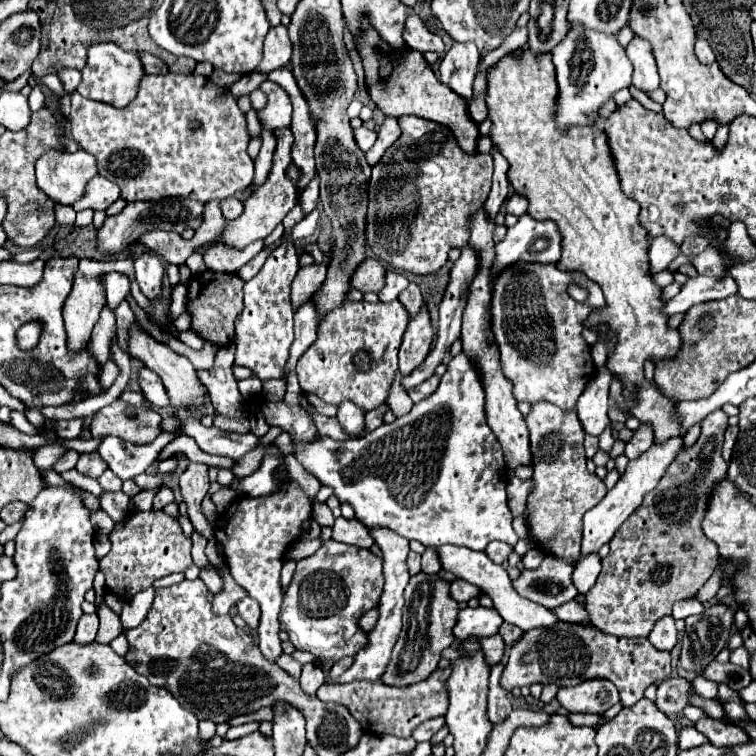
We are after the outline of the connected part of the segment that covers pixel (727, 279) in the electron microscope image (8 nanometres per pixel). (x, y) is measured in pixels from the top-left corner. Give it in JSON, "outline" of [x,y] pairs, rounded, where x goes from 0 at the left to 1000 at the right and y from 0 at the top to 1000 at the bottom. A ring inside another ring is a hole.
{"outline":[[[964,362],[951,368],[922,365],[922,368],[914,368],[893,394],[882,397],[877,410],[882,418],[890,418],[896,413],[909,413],[919,402],[935,399],[935,397],[954,397],[970,389],[975,389],[975,373],[970,373]]]}

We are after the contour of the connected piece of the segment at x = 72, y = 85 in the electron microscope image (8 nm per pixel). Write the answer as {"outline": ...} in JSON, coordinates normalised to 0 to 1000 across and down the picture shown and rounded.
{"outline":[[[91,90],[91,93],[86,93],[86,95],[78,95],[75,101],[81,103],[86,122],[99,122],[102,111],[107,108],[107,98],[104,98],[104,93],[99,93],[99,90]]]}

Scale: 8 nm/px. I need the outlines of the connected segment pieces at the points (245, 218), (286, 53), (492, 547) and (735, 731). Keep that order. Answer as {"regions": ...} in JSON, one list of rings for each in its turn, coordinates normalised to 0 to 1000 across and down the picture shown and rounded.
{"regions":[[[[369,169],[364,172],[364,183],[366,183],[366,196],[364,196],[361,204],[361,222],[358,222],[351,243],[329,265],[324,265],[321,283],[313,291],[300,294],[298,304],[282,320],[276,320],[276,323],[271,323],[271,325],[266,325],[261,331],[263,336],[271,336],[271,331],[279,328],[287,320],[319,331],[319,328],[324,328],[327,323],[332,323],[337,317],[348,317],[351,312],[356,312],[364,304],[366,296],[372,296],[372,291],[377,288],[377,283],[390,272],[390,267],[393,267],[393,251],[390,251],[386,239],[377,233],[382,218],[386,216],[385,196],[389,188],[388,175],[385,175],[385,169]]],[[[377,34],[358,37],[351,50],[351,74],[340,93],[353,98],[372,87],[380,87],[385,79],[385,71],[388,71],[388,63],[385,63],[385,53],[380,48],[380,37]]],[[[649,717],[649,720],[644,720],[644,725],[642,725],[642,733],[644,733],[655,746],[665,746],[665,743],[673,738],[676,730],[679,730],[679,725],[671,722],[671,720],[665,720],[665,717]]],[[[927,950],[919,955],[919,963],[935,974],[943,987],[975,987],[991,979],[991,974],[972,958],[959,958],[943,950]]]]}

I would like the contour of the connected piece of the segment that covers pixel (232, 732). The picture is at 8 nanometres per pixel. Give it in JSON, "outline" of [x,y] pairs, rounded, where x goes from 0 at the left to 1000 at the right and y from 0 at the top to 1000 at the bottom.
{"outline":[[[311,960],[311,963],[300,966],[295,979],[313,979],[313,976],[321,976],[321,974],[337,968],[337,966],[343,966],[343,960]]]}

